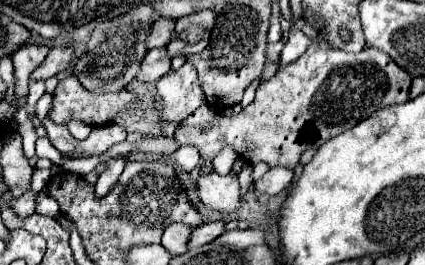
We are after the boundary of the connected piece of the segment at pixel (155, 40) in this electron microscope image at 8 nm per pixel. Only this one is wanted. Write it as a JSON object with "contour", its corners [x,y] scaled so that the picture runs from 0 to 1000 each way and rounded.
{"contour":[[[369,72],[360,87],[360,109],[351,125],[351,155],[346,155],[346,185],[360,185],[360,177],[388,177],[398,140],[402,140],[402,117],[407,117],[407,87],[412,79],[398,79],[398,72]]]}

